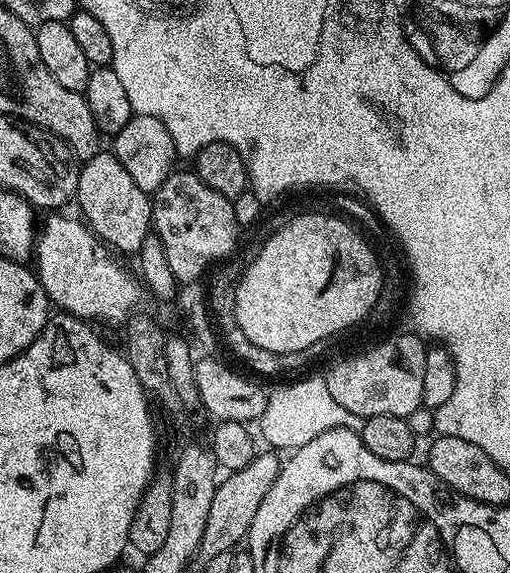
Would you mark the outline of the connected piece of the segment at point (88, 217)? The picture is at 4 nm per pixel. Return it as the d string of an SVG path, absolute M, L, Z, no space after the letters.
M100 151L82 162L75 196L82 220L112 250L120 249L123 253L138 254L141 243L145 243L145 239L152 236L151 197L141 191L137 183L133 183L129 171L121 167L114 152Z

